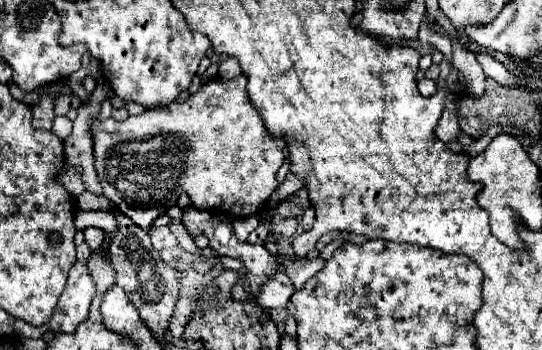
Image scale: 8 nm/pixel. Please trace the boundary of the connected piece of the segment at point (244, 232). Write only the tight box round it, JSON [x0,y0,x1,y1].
[232,215,260,241]

